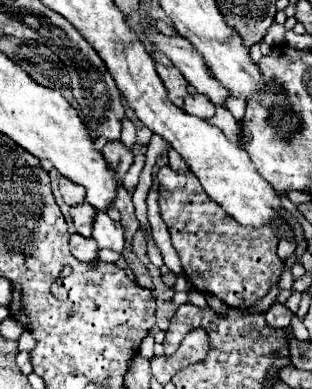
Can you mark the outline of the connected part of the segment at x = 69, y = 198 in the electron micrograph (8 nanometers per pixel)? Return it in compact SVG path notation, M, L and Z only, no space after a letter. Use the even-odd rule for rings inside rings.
M59 178L59 192L61 192L67 206L75 206L85 200L85 188L81 188L65 178Z

